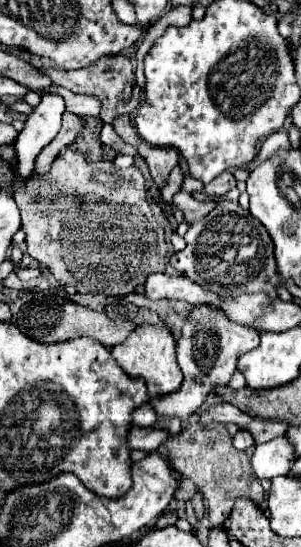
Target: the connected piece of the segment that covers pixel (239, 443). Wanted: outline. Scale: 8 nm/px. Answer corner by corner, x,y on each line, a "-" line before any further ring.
240,429
240,431
234,435
234,447
240,449
240,451
246,451
246,449
254,447
254,437
250,435
250,431

